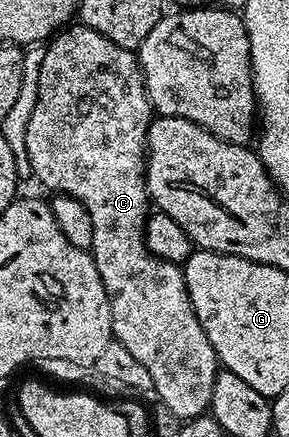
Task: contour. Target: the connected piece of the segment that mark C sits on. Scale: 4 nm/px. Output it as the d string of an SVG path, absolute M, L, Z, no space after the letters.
M80 23L73 24L62 28L44 46L45 54L43 55L42 66L39 67L38 99L35 100L35 109L31 112L26 133L26 151L31 163L32 176L36 180L41 180L47 188L54 189L52 191L54 194L74 197L83 203L83 207L87 207L87 215L91 215L93 262L99 271L99 279L103 279L103 287L107 291L115 340L123 343L123 347L127 347L127 351L131 351L133 358L139 359L139 363L143 363L143 367L147 367L147 371L151 375L156 400L165 405L167 411L171 411L171 415L182 419L199 417L208 410L211 403L211 387L219 368L219 362L211 347L211 339L207 339L207 335L195 315L195 307L191 307L191 299L187 295L187 283L182 266L159 259L154 253L149 252L145 242L145 221L151 212L149 192L145 186L145 140L147 139L149 122L153 120L155 114L153 104L149 102L149 96L145 90L145 80L141 74L141 62L134 50L119 47L119 43L111 43L111 39L99 35L99 31L91 31L91 27Z

